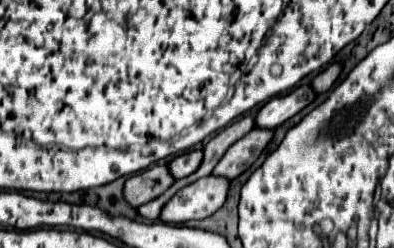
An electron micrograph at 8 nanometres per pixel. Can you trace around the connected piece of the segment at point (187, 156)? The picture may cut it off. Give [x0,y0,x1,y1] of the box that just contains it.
[169,150,203,178]

